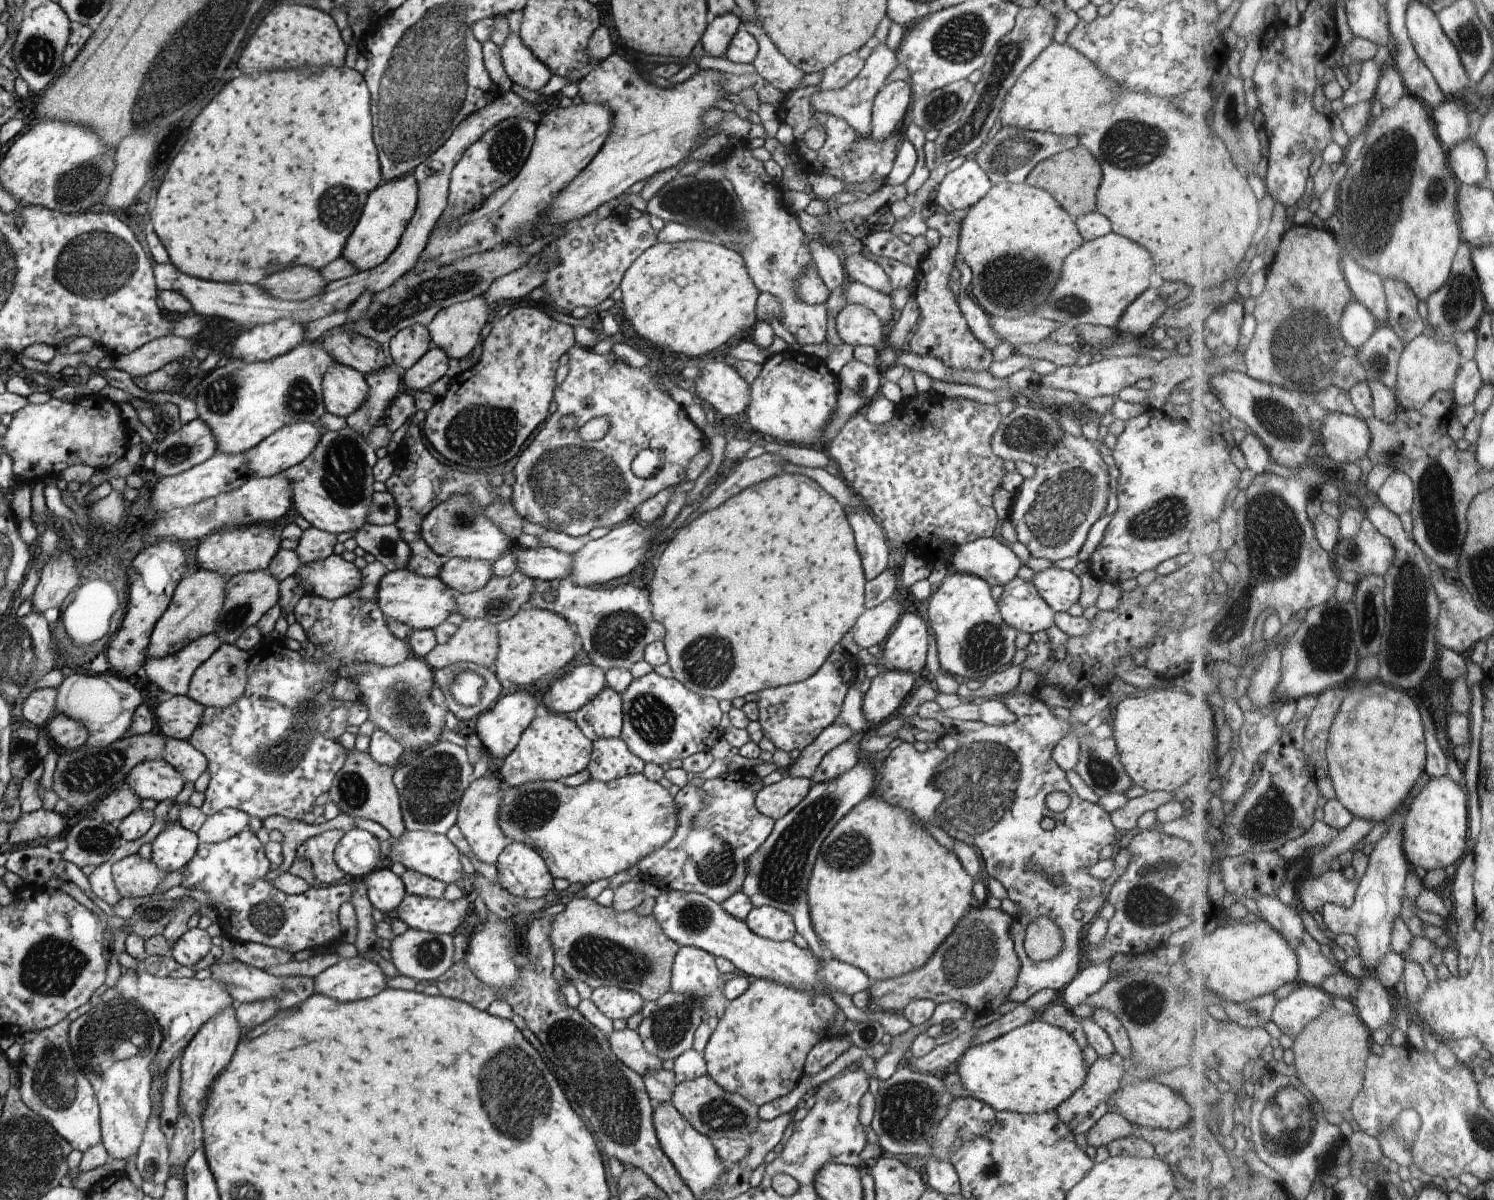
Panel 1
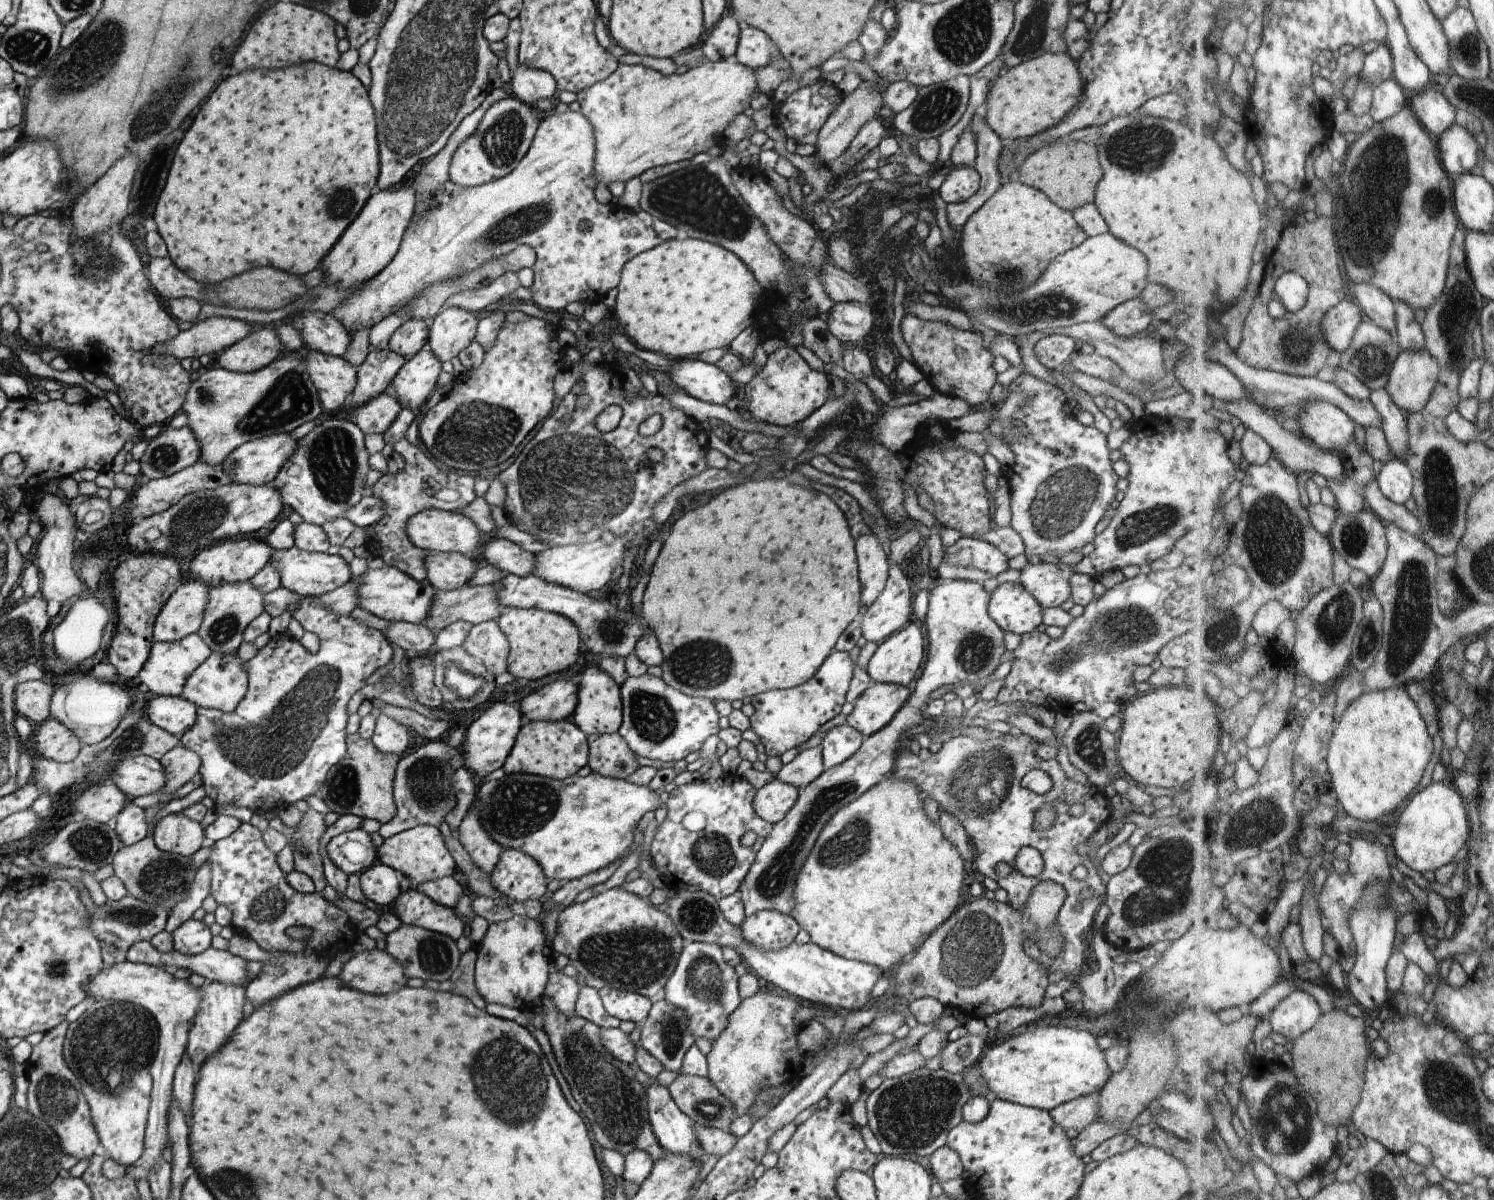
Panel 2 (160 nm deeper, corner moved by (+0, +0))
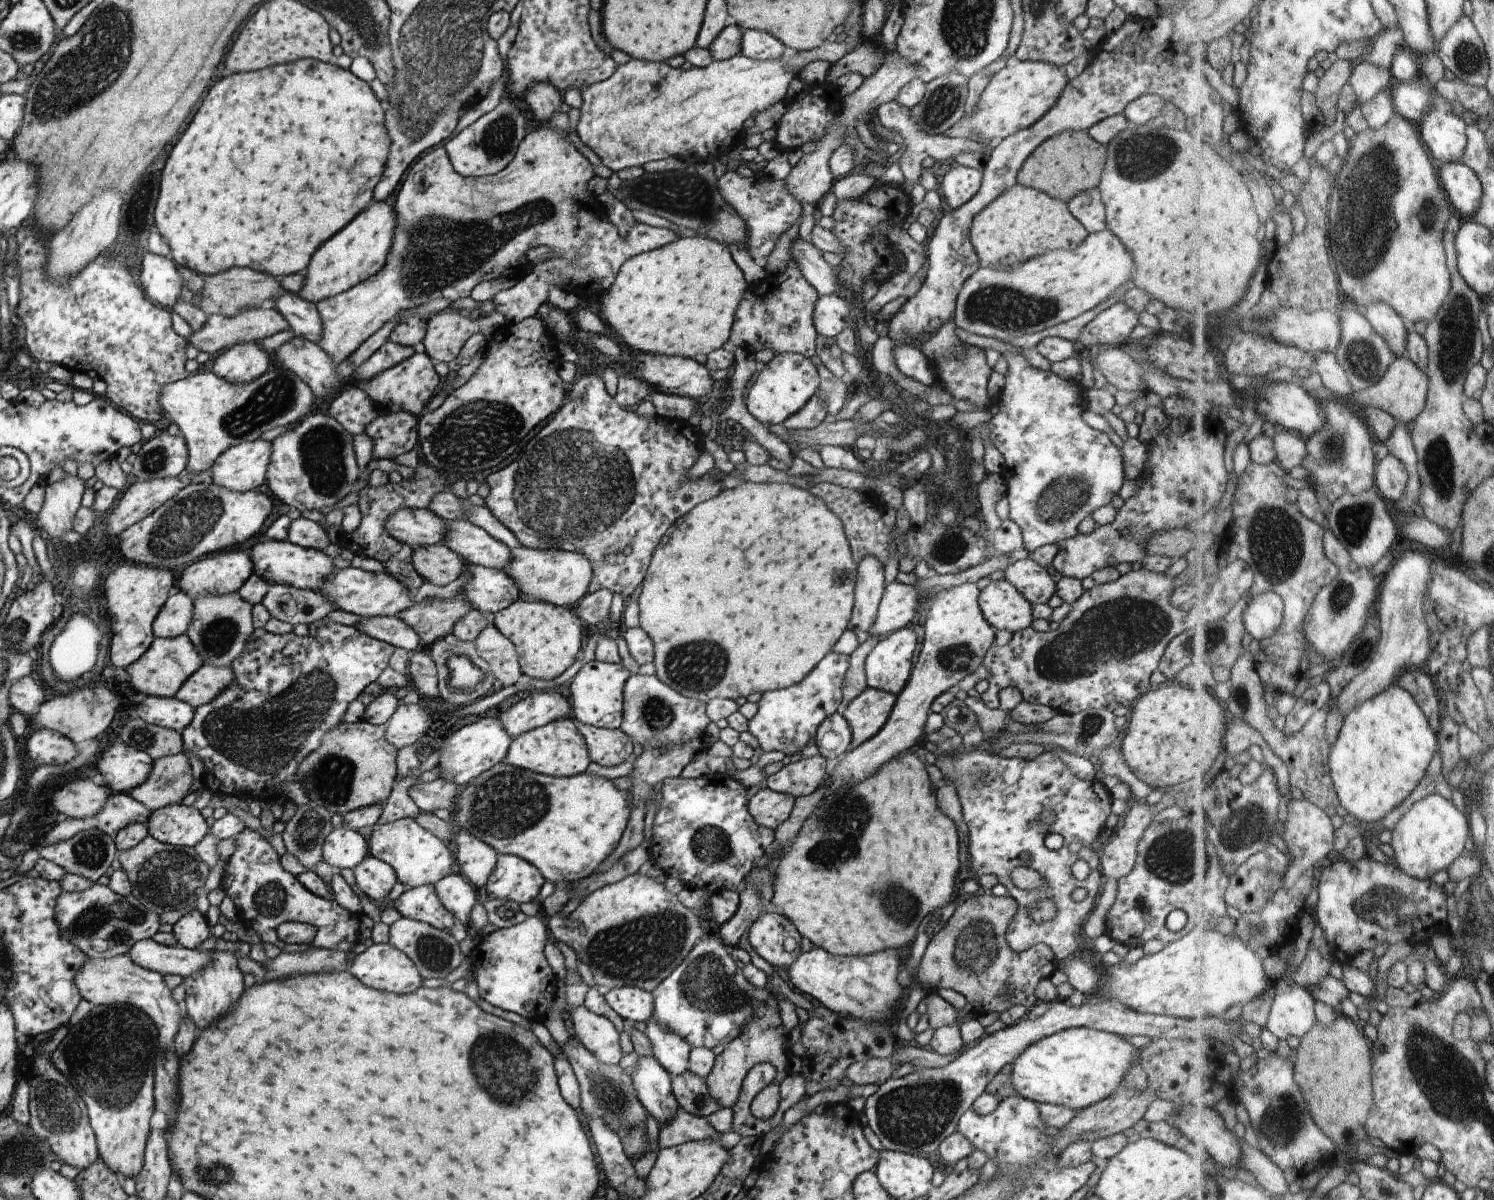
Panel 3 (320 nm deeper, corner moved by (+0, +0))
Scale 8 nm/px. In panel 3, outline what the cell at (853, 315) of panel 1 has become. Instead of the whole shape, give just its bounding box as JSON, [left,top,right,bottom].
[813,294,854,337]

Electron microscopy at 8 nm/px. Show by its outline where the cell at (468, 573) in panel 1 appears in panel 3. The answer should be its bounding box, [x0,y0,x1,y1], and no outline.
[412,542,467,586]

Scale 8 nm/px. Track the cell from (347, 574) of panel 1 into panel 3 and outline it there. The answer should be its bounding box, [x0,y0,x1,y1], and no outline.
[248,540,334,590]

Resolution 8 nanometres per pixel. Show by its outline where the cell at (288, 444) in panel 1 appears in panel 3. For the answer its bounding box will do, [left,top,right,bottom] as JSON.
[212,439,272,491]

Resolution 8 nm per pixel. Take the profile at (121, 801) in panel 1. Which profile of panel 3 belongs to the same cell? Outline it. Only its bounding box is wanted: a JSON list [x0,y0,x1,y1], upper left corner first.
[54,779,112,819]

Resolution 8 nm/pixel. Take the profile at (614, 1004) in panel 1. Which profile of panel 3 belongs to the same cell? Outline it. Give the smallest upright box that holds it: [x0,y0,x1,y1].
[602,987,653,1022]

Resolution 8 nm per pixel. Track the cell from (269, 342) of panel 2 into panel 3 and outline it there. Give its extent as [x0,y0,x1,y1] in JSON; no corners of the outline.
[212,343,273,385]

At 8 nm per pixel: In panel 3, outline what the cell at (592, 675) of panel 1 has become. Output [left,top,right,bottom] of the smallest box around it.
[498,690,570,737]

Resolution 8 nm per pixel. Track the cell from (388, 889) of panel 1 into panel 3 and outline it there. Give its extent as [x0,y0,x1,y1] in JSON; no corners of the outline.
[353,854,398,900]

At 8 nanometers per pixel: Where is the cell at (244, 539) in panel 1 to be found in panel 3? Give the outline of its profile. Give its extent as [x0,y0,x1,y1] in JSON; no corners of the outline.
[179,550,254,600]

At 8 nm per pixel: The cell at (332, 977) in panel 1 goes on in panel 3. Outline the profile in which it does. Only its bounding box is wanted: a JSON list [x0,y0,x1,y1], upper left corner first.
[348,942,423,994]

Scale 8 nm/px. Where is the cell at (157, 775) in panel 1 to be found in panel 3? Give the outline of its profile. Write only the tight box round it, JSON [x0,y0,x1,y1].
[96,740,154,793]

